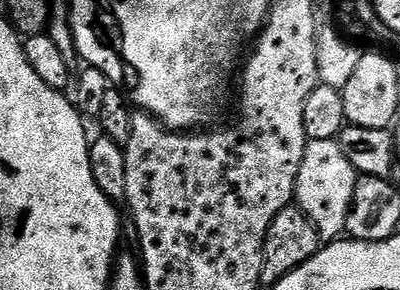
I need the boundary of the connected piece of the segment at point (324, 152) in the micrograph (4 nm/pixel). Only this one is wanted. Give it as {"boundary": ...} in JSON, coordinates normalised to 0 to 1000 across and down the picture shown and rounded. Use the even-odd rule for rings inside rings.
{"boundary":[[[840,483],[773,486],[765,497],[758,562],[748,576],[738,707],[778,755],[805,834],[830,838],[863,803],[868,741],[878,686],[888,672],[895,607],[893,586],[873,559],[868,534],[858,534]]]}

